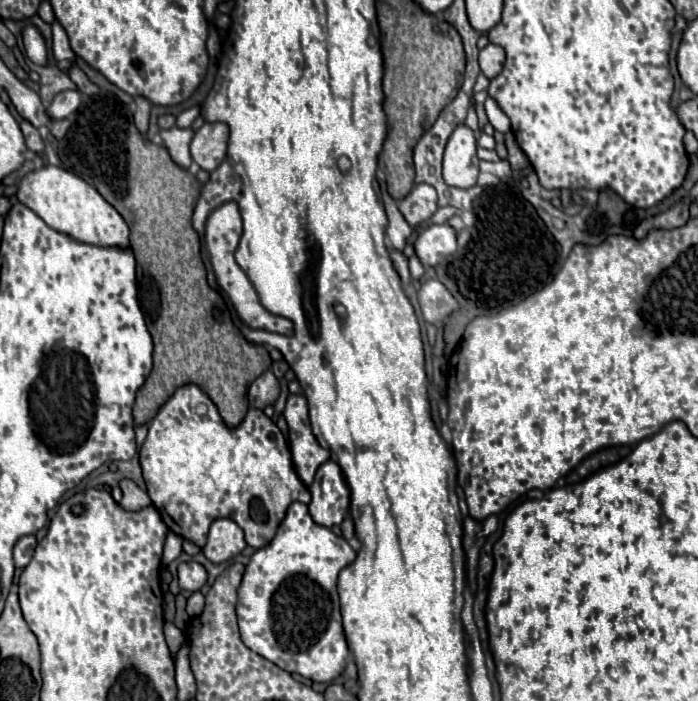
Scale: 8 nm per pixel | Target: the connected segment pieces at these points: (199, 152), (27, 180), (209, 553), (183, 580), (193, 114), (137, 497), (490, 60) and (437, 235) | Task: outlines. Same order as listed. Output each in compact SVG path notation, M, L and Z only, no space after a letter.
M204 122L204 126L194 134L190 144L190 154L202 170L216 170L226 156L228 148L228 126L220 122Z
M42 166L30 174L26 174L20 182L16 198L28 206L32 212L36 212L50 228L56 232L68 234L70 238L90 244L90 246L114 246L126 250L128 244L128 226L124 218L116 212L114 206L110 206L96 188L86 184L76 174L62 170L58 166Z
M218 518L210 526L208 542L202 548L202 552L210 562L220 564L234 558L244 548L246 548L246 542L244 542L242 528L230 518Z
M182 562L178 566L178 582L180 582L180 588L184 590L190 590L190 592L196 592L200 590L204 584L206 584L206 568L198 562Z
M195 106L190 109L183 111L178 115L176 119L176 124L180 128L188 128L192 125L194 120L200 115L201 108L200 106Z
M128 478L122 480L122 482L120 482L120 488L122 488L122 492L124 492L124 498L122 498L122 502L120 502L120 506L122 506L124 510L136 512L136 510L148 508L148 506L152 504L150 496L148 496L144 490L140 490L132 480L128 480Z
M488 44L486 48L480 50L480 56L478 56L478 62L480 62L480 70L482 74L492 80L494 76L500 74L502 66L504 66L504 60L506 60L506 54L500 46L496 44Z
M430 224L414 242L416 256L424 266L436 266L442 258L456 252L456 238L458 232L450 224Z

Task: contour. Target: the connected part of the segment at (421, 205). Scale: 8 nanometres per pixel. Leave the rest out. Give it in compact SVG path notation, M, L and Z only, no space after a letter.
M416 184L412 192L400 200L398 208L410 226L418 226L436 212L436 190L430 184Z

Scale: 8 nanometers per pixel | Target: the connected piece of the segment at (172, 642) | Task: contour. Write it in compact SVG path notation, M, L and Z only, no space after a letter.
M166 622L166 624L164 624L164 636L166 636L166 642L168 642L168 646L170 646L172 656L176 656L178 648L180 648L180 644L182 644L182 640L184 640L182 630L178 630L172 622Z

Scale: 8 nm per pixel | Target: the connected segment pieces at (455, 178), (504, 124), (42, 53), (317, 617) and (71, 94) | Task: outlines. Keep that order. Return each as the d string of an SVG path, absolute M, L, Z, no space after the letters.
M458 124L450 134L444 150L444 182L456 188L472 188L476 180L476 134L466 124Z
M488 98L486 100L486 114L488 114L488 120L490 120L490 124L498 130L498 132L510 132L510 120L508 120L508 116L496 106L496 102L492 100L492 98Z
M26 24L22 28L22 42L24 42L24 50L26 56L38 64L38 66L46 66L48 64L48 48L46 48L46 40L40 34L40 30L34 24Z
M292 502L276 536L252 554L244 570L236 604L242 642L282 670L298 672L314 682L336 680L348 656L336 578L352 558L356 552L342 536L312 522L306 504Z
M64 90L64 92L60 92L60 94L52 100L52 104L48 106L50 118L54 118L54 120L68 118L68 116L78 108L80 98L82 98L80 90Z

